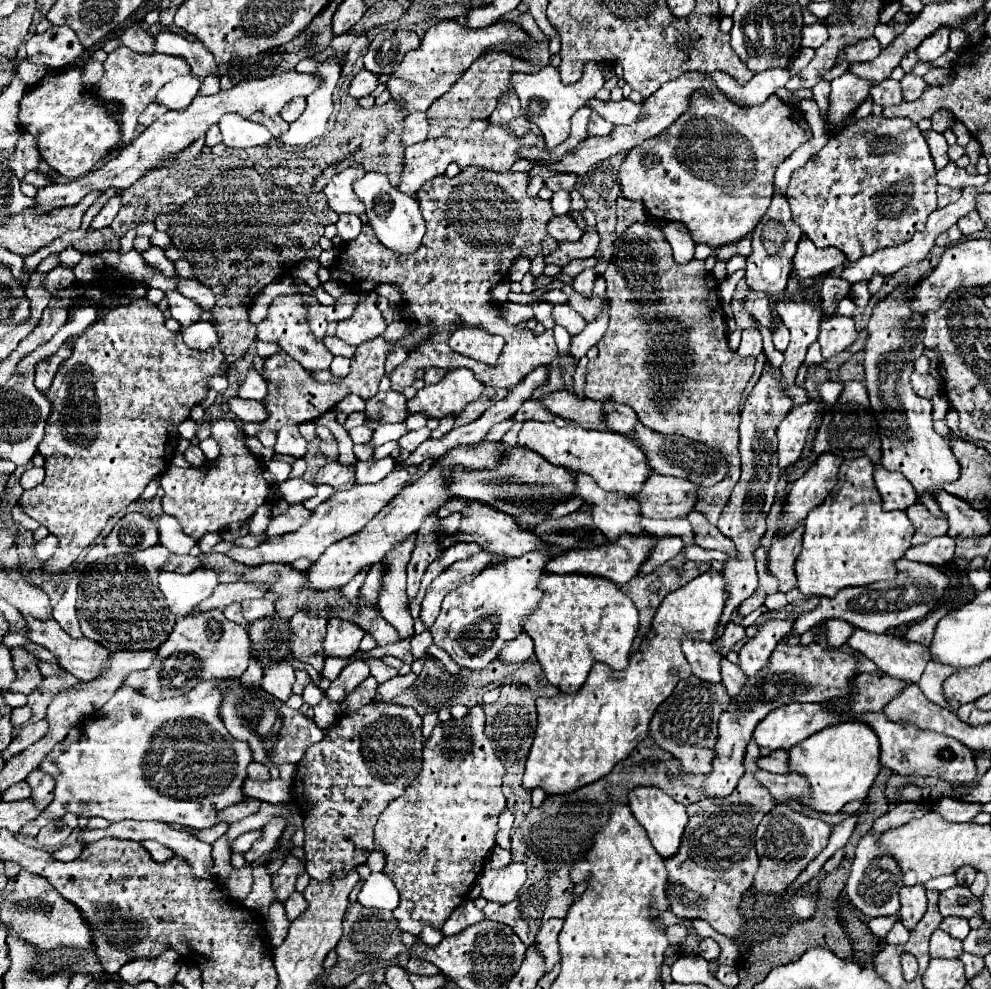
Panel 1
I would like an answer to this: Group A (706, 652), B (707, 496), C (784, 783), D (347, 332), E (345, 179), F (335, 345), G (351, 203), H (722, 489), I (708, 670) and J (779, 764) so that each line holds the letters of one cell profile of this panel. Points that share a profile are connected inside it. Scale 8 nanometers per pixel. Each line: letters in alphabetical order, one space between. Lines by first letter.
A I
B H
C
D
E G
F
J

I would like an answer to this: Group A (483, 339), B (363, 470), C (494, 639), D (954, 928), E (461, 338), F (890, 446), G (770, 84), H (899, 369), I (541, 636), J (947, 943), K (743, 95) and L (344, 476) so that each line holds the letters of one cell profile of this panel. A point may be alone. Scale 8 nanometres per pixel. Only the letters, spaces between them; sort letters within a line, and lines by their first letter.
A E
B
C
D
F H
G K
I
J
L

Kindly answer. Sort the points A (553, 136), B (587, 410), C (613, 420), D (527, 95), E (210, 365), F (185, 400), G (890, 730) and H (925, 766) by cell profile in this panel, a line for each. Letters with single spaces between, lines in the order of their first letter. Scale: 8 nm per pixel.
A D
B
C
E F
G H

